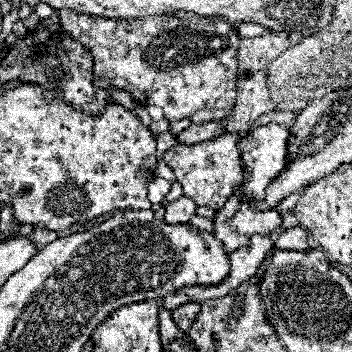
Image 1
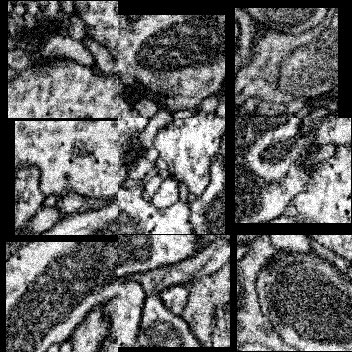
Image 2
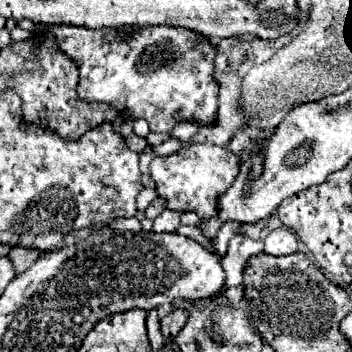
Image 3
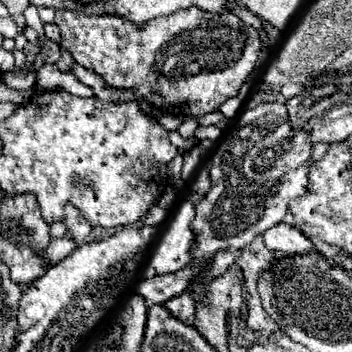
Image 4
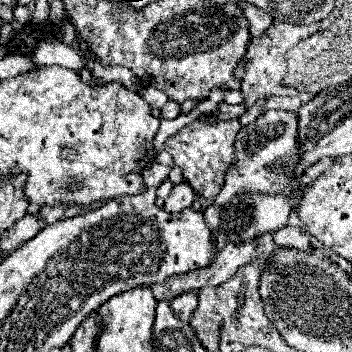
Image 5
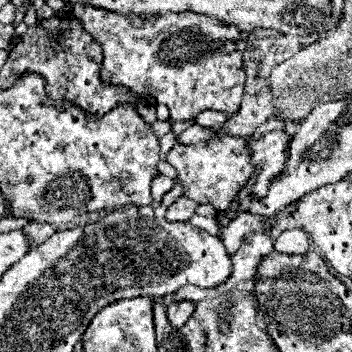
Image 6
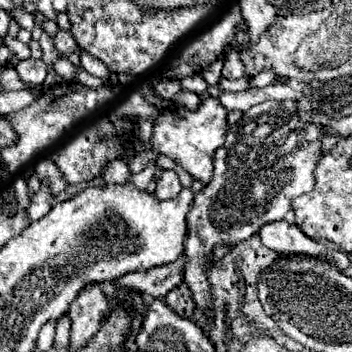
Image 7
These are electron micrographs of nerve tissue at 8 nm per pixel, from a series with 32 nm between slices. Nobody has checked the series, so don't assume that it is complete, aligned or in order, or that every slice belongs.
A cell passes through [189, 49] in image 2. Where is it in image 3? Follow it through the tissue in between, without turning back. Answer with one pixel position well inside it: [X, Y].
[166, 74]

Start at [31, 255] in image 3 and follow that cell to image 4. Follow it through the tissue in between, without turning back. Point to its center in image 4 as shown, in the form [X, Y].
[78, 228]

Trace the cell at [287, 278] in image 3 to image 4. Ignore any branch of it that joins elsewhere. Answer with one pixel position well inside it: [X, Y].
[322, 308]

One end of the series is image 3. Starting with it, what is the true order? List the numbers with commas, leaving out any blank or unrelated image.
3, 6, 1, 5, 2, 4, 7

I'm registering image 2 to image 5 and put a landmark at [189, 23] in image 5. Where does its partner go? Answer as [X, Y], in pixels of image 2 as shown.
[182, 35]

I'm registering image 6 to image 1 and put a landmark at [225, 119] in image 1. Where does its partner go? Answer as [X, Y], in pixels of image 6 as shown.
[232, 120]

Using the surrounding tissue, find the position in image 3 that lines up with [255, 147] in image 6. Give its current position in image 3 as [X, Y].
[237, 152]

